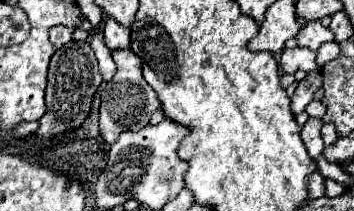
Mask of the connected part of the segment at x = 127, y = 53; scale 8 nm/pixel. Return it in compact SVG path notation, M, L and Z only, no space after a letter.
M130 48L112 50L112 58L118 66L114 78L110 82L102 82L100 86L100 136L112 144L116 142L116 134L124 130L140 130L140 126L146 126L152 112L160 106L158 96L152 90L152 86L142 76L142 62Z

